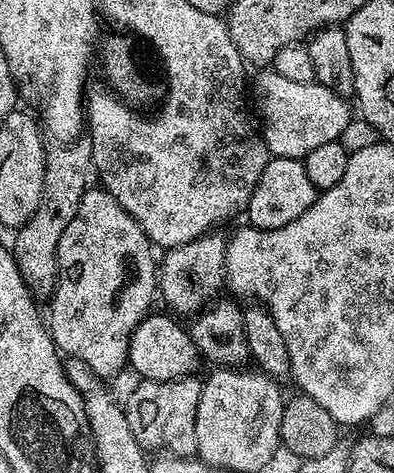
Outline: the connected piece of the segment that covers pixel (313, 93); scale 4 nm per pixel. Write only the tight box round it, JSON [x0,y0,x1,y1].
[256,71,348,159]

